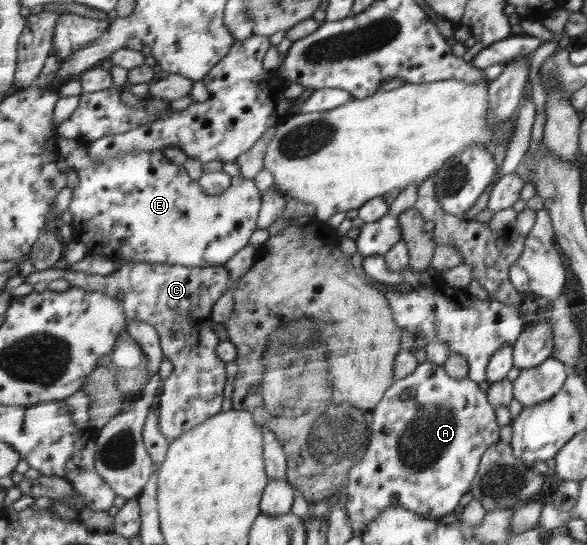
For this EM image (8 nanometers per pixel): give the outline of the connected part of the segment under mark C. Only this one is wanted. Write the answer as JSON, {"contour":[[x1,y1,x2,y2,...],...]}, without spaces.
{"contour":[[126,262,119,270,109,275,90,274,84,272,68,271,66,269,48,268,48,269,25,269,25,283,35,285,41,281,51,283,56,279,69,281,71,286,77,289,100,292,107,294,110,298,116,299,122,305,127,315,127,320,138,320,155,326,159,335,159,341,162,343,163,354,168,361,172,361,172,372,168,379,161,383,160,398,156,405,158,415,159,433,169,442,183,436,194,427,198,427,212,416,220,413,222,407,222,389,226,381,226,371,224,371,224,361,216,353,221,340,212,331,210,315,212,307,216,301,231,288,231,273,221,265,212,265,210,267,190,267,186,265,168,265,160,263,146,262]]}

